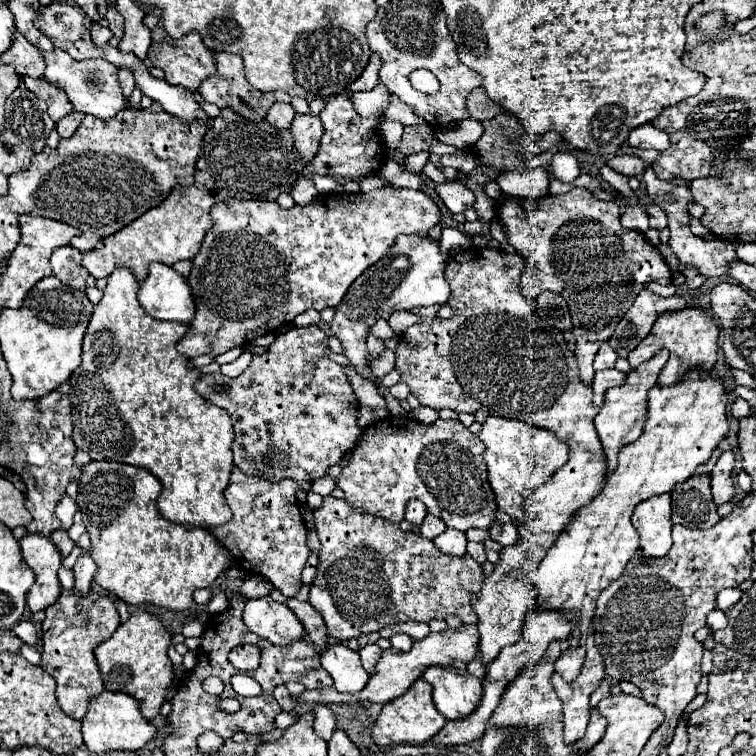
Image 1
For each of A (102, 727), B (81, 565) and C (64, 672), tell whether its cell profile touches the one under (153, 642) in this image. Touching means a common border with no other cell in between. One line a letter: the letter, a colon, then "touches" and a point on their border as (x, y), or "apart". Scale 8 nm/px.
A: touches (132, 697)
B: apart
C: touches (96, 659)

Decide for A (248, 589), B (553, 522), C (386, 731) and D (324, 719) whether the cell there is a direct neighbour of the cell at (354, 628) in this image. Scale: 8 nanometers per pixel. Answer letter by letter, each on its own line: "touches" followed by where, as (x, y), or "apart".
A: apart
B: touches (475, 599)
C: apart
D: apart

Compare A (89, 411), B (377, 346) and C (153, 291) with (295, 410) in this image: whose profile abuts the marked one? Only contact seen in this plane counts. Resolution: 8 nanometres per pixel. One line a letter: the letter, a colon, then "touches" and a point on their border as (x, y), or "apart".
A: touches (222, 409)
B: apart
C: apart

